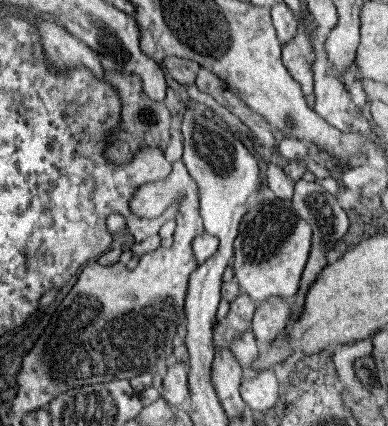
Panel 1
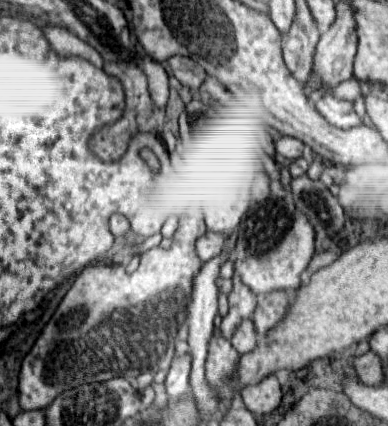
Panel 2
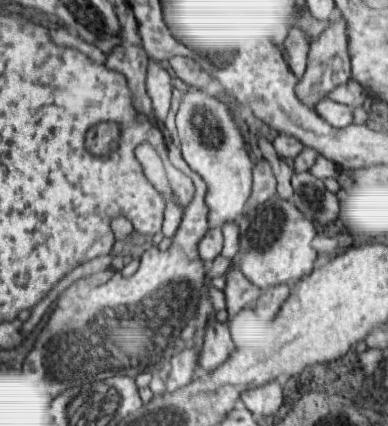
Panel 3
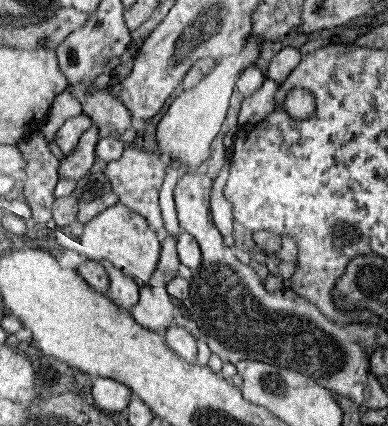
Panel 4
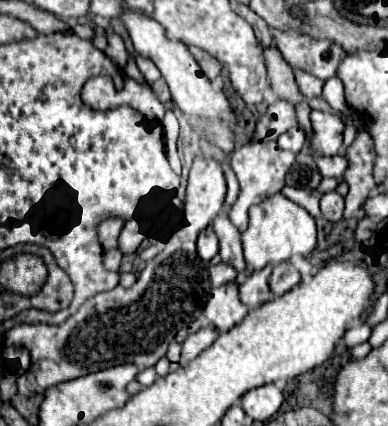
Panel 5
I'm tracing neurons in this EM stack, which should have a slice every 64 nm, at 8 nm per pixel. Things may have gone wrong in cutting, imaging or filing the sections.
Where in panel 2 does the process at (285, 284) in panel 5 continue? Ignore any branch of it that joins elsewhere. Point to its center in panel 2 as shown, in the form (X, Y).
(271, 311)

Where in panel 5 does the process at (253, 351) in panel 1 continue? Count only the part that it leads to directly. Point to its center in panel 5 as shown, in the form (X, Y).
(255, 293)

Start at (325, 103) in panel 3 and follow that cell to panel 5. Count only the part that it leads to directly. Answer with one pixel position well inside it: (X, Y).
(328, 136)

